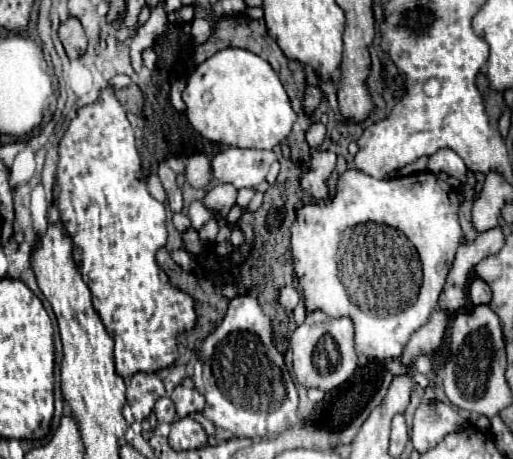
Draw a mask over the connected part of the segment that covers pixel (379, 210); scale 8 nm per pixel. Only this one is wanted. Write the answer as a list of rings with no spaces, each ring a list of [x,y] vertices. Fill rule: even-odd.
[[[351,168],[345,174],[341,174],[337,182],[337,196],[329,202],[303,206],[301,210],[297,210],[297,218],[291,226],[293,266],[307,312],[323,310],[331,318],[349,316],[355,326],[357,354],[375,360],[399,358],[405,342],[409,340],[409,334],[413,334],[413,330],[417,330],[427,322],[431,310],[437,306],[439,294],[443,292],[447,274],[455,258],[455,250],[463,238],[463,230],[457,222],[457,206],[459,206],[457,192],[447,188],[445,182],[441,182],[431,172],[417,172],[385,180],[377,180],[357,168]],[[365,222],[377,222],[397,228],[407,236],[409,242],[405,244],[409,248],[405,248],[403,242],[389,242],[387,234],[361,234],[361,226],[357,224]],[[417,256],[423,266],[421,282],[417,282]]]

